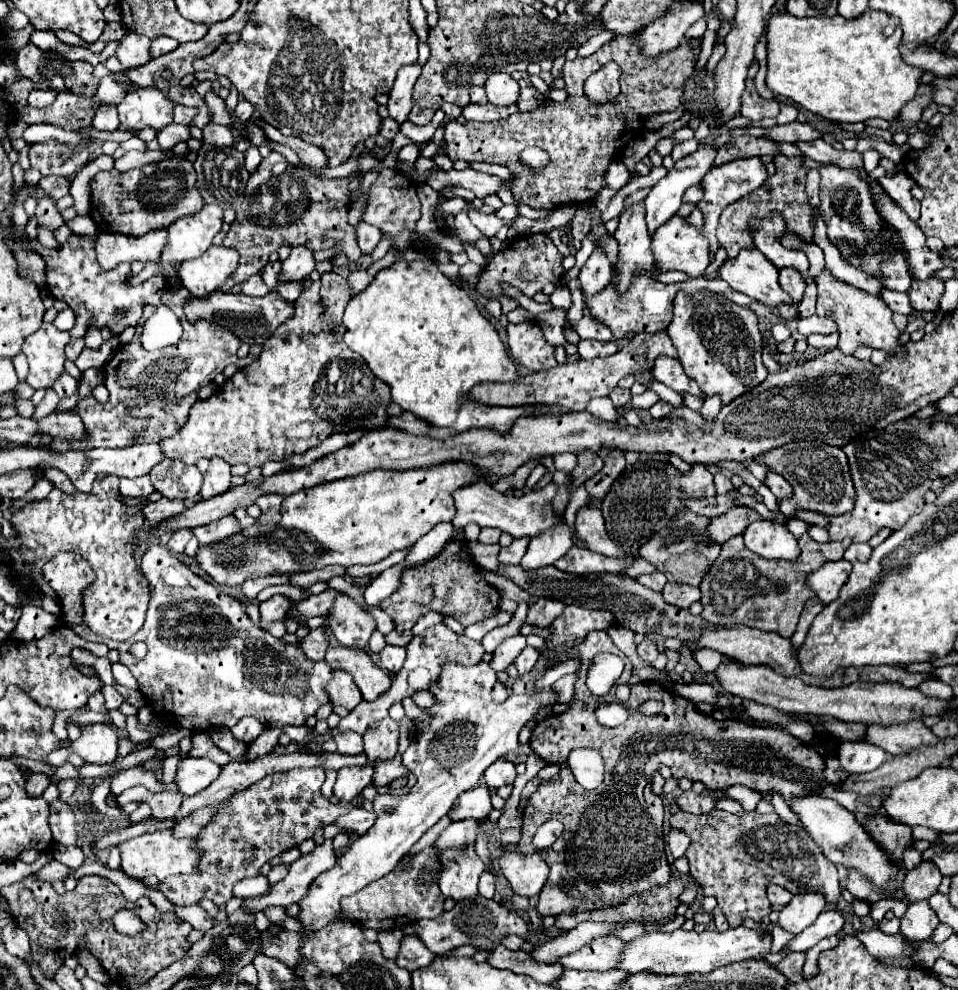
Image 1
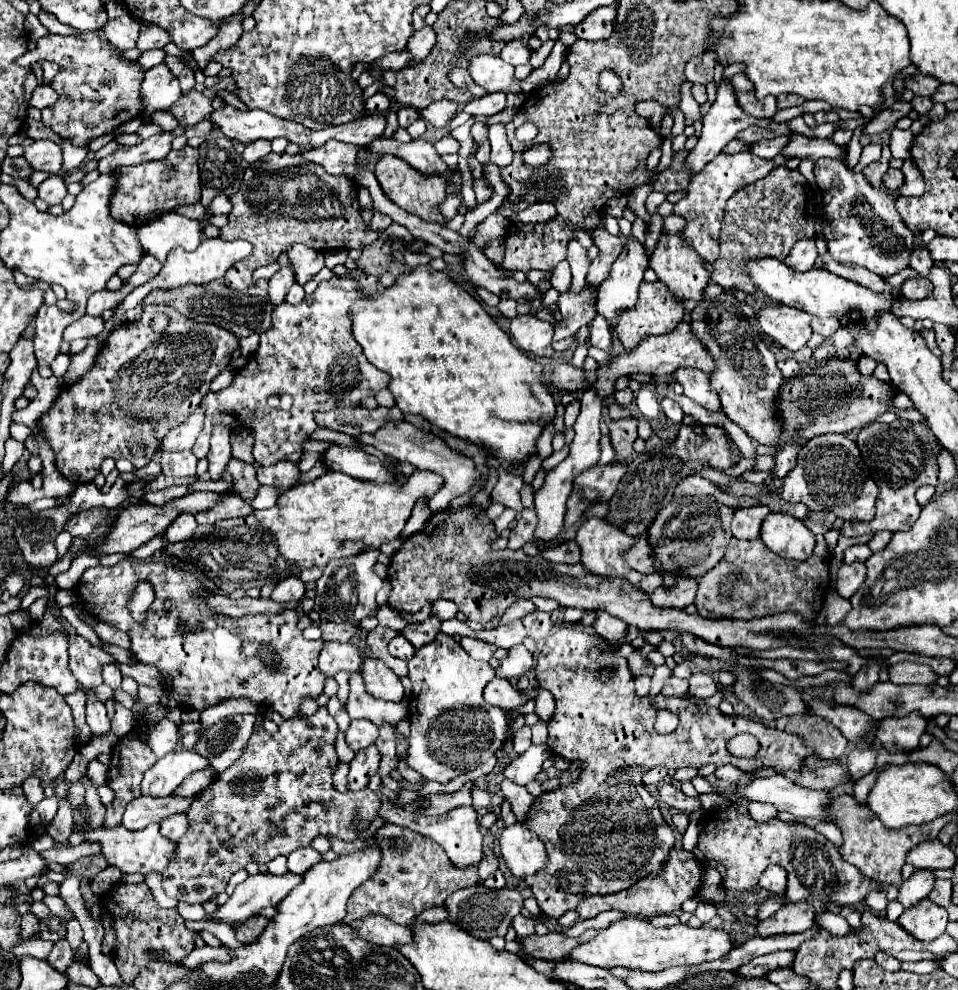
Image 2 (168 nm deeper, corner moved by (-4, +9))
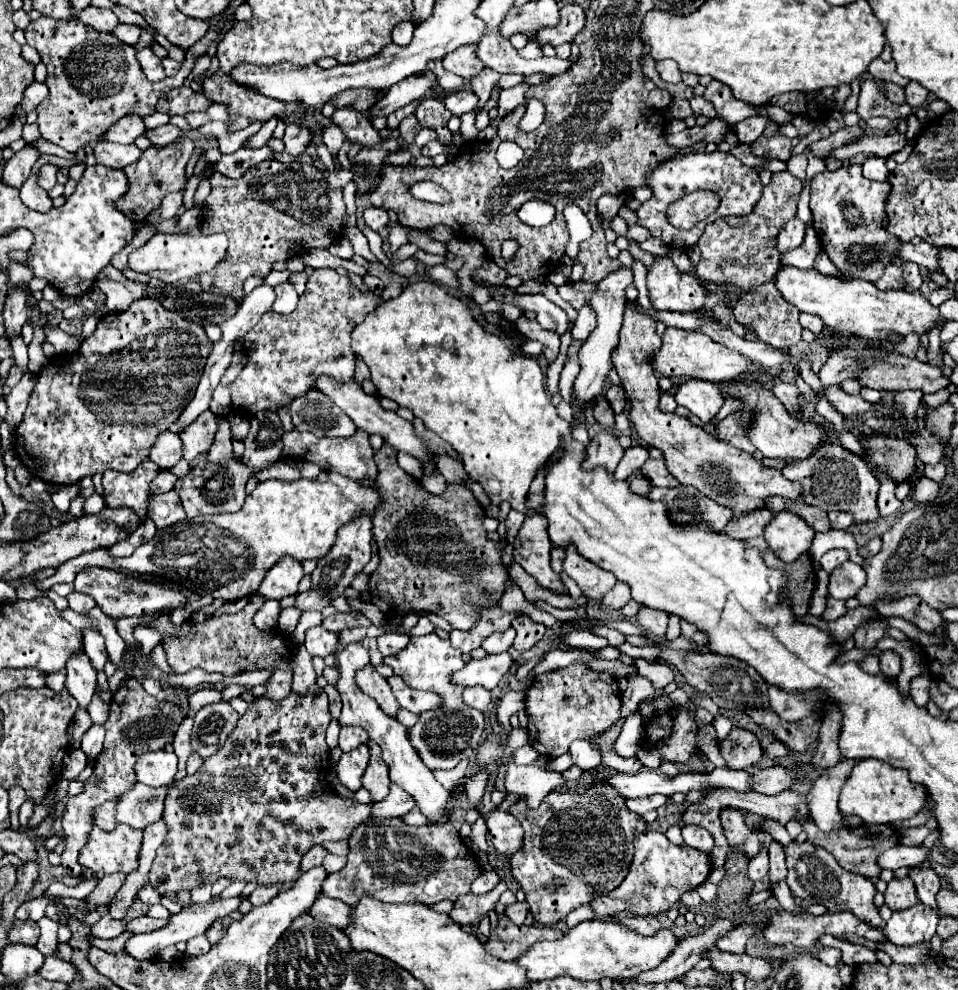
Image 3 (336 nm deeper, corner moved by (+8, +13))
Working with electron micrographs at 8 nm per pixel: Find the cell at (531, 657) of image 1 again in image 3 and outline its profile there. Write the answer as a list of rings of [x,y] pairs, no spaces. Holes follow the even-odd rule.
[[[508,652],[488,654],[482,660],[470,660],[460,672],[456,672],[452,676],[452,682],[462,684],[462,686],[480,684],[480,686],[492,690],[510,672],[512,664],[514,664],[514,660],[512,660],[512,656]]]

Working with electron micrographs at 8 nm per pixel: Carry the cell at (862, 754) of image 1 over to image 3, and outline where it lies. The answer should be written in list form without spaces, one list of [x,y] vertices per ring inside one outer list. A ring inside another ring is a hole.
[[[840,760],[836,766],[822,770],[820,778],[814,782],[808,794],[808,810],[812,820],[822,832],[830,832],[844,824],[838,814],[838,796],[846,778],[850,776],[856,760]]]

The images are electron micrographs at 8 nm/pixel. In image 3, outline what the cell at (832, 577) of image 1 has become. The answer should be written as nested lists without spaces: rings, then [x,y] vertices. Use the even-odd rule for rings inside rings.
[[[848,560],[836,572],[830,574],[828,594],[836,600],[848,600],[856,596],[856,592],[866,584],[866,572],[860,564]]]

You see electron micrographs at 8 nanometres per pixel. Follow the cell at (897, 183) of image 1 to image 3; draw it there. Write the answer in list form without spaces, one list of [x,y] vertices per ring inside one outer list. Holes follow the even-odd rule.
[[[870,156],[864,160],[862,164],[862,172],[868,180],[878,180],[878,182],[884,182],[888,180],[890,172],[886,168],[886,160],[884,158],[878,158],[878,156]]]

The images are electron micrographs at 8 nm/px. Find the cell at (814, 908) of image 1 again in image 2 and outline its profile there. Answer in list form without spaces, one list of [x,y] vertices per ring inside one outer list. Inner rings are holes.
[[[790,902],[784,904],[782,910],[778,910],[768,920],[760,922],[756,926],[756,934],[766,936],[778,936],[778,934],[800,934],[814,926],[814,910],[808,902]]]

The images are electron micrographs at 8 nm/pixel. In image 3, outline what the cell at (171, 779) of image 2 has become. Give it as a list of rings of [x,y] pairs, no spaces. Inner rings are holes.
[[[158,750],[140,756],[136,762],[136,778],[148,786],[164,786],[174,780],[178,770],[178,756],[174,752]]]

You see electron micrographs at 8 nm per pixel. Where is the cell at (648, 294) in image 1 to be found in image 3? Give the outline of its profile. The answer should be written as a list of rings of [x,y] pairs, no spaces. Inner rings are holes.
[[[632,304],[626,306],[626,320],[620,328],[618,346],[612,352],[612,364],[622,380],[624,390],[632,402],[630,420],[634,424],[636,436],[646,442],[648,446],[660,448],[666,456],[668,470],[678,478],[680,484],[688,484],[698,488],[704,496],[712,498],[714,502],[732,508],[734,512],[750,512],[764,506],[766,496],[782,494],[784,498],[798,498],[800,484],[790,482],[778,470],[770,470],[762,466],[762,462],[754,460],[748,452],[742,452],[726,442],[716,440],[712,434],[702,430],[700,426],[692,424],[678,414],[662,414],[658,410],[658,378],[654,370],[644,362],[648,356],[660,348],[660,336],[656,334],[656,320],[644,312],[636,312]]]

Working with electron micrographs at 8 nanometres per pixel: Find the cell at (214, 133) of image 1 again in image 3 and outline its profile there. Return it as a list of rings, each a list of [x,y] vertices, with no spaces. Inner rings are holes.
[[[164,124],[164,126],[160,126],[160,128],[148,130],[146,136],[150,138],[150,142],[152,142],[154,146],[164,146],[164,144],[174,142],[180,134],[184,134],[182,128],[178,128],[178,126],[174,126],[174,124]]]

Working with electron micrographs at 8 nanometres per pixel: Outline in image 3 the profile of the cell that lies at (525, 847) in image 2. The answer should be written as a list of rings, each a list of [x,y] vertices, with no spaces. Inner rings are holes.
[[[500,810],[486,814],[484,820],[496,852],[506,858],[514,856],[520,850],[524,838],[524,830],[518,824],[518,820],[510,812],[500,812]]]

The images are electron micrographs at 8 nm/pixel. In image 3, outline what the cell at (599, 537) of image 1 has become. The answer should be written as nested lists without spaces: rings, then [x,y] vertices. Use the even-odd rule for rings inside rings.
[[[568,544],[566,548],[564,572],[580,586],[588,600],[596,602],[602,600],[606,592],[616,584],[616,576],[612,576],[612,572],[604,572],[590,560],[584,560],[584,556],[580,556],[576,548],[572,548],[572,544]]]

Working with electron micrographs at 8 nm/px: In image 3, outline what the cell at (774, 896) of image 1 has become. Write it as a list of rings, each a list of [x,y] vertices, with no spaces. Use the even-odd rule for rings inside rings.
[[[762,848],[758,856],[754,856],[748,864],[748,878],[752,882],[758,882],[758,880],[764,880],[768,876],[768,850]]]

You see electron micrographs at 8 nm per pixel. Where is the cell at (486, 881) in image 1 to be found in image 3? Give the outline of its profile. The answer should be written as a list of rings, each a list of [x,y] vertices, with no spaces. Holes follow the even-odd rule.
[[[482,872],[474,882],[472,882],[472,894],[486,894],[490,892],[496,884],[500,882],[498,874],[496,872]]]

